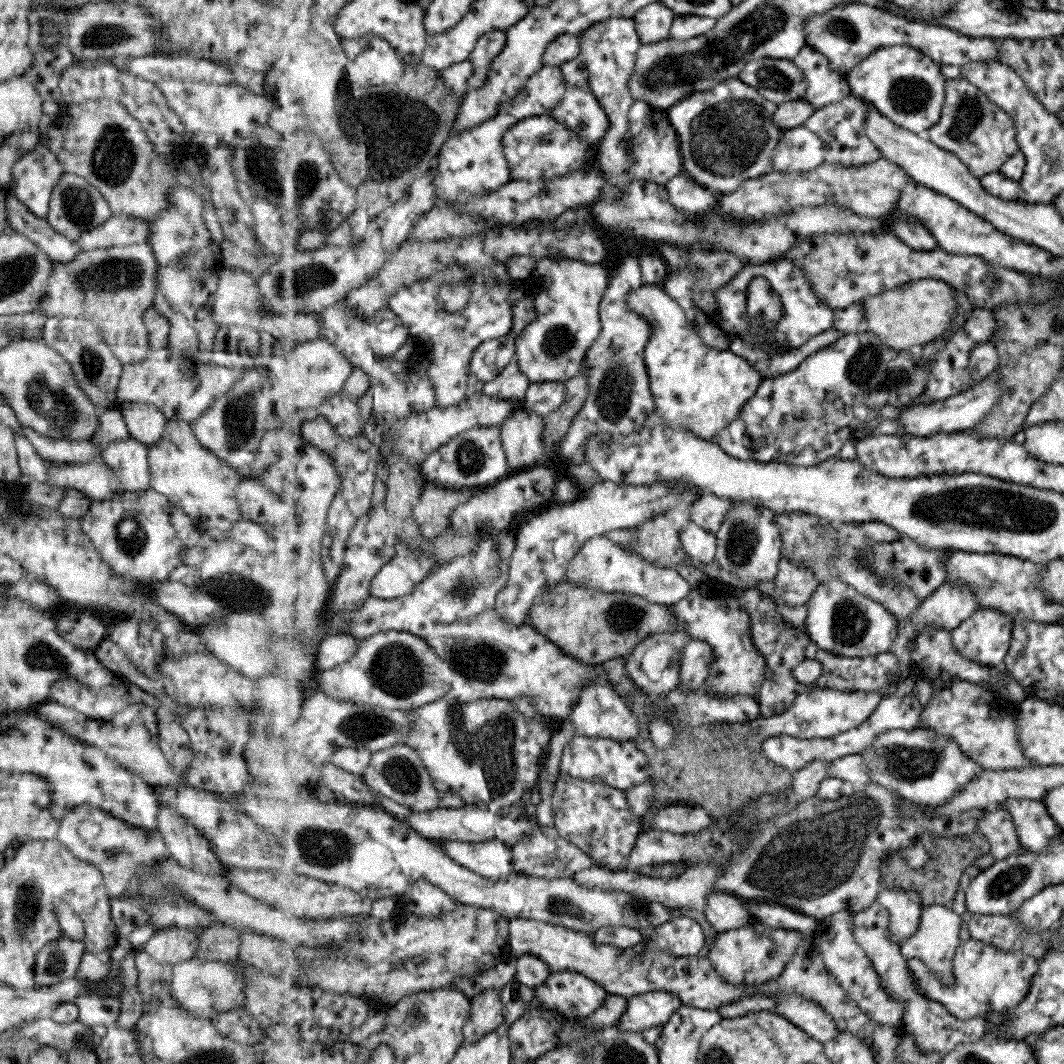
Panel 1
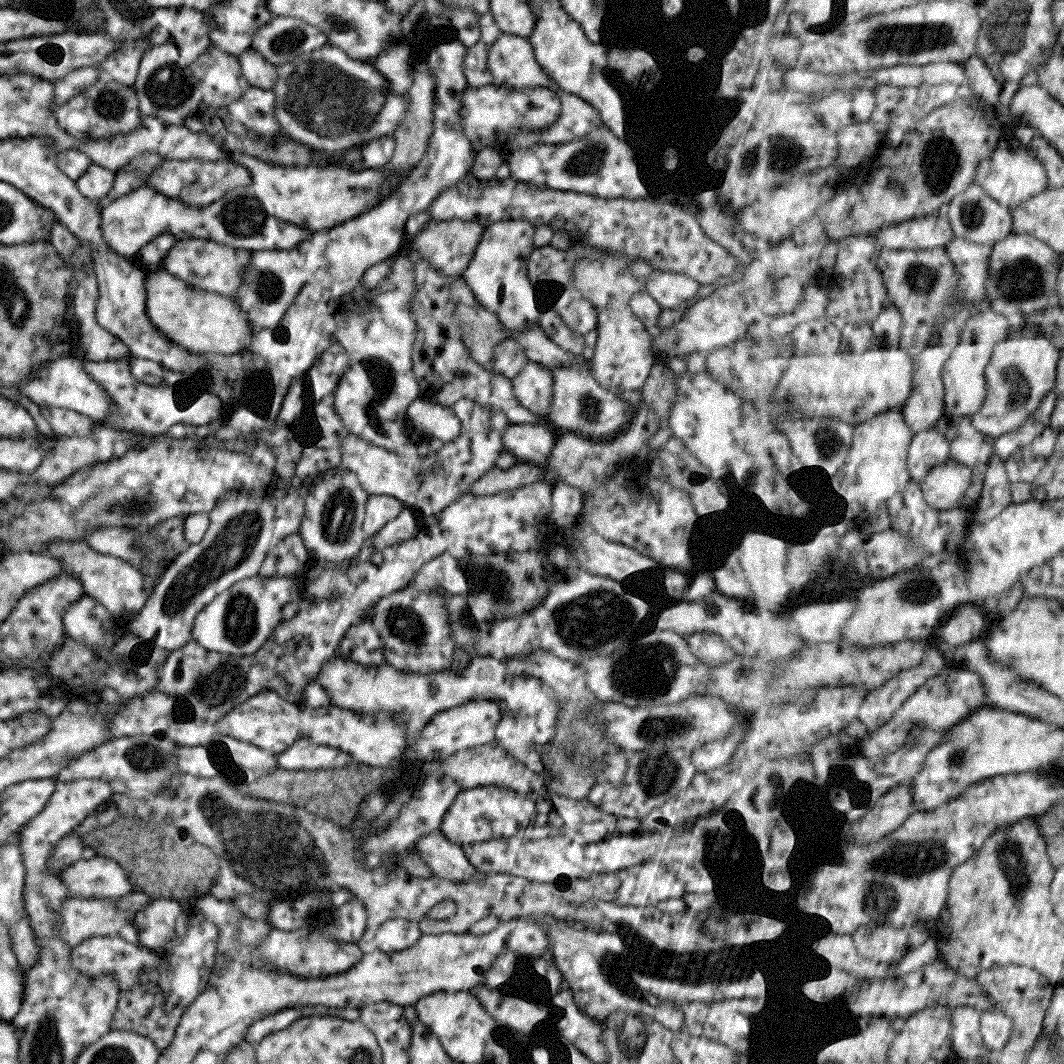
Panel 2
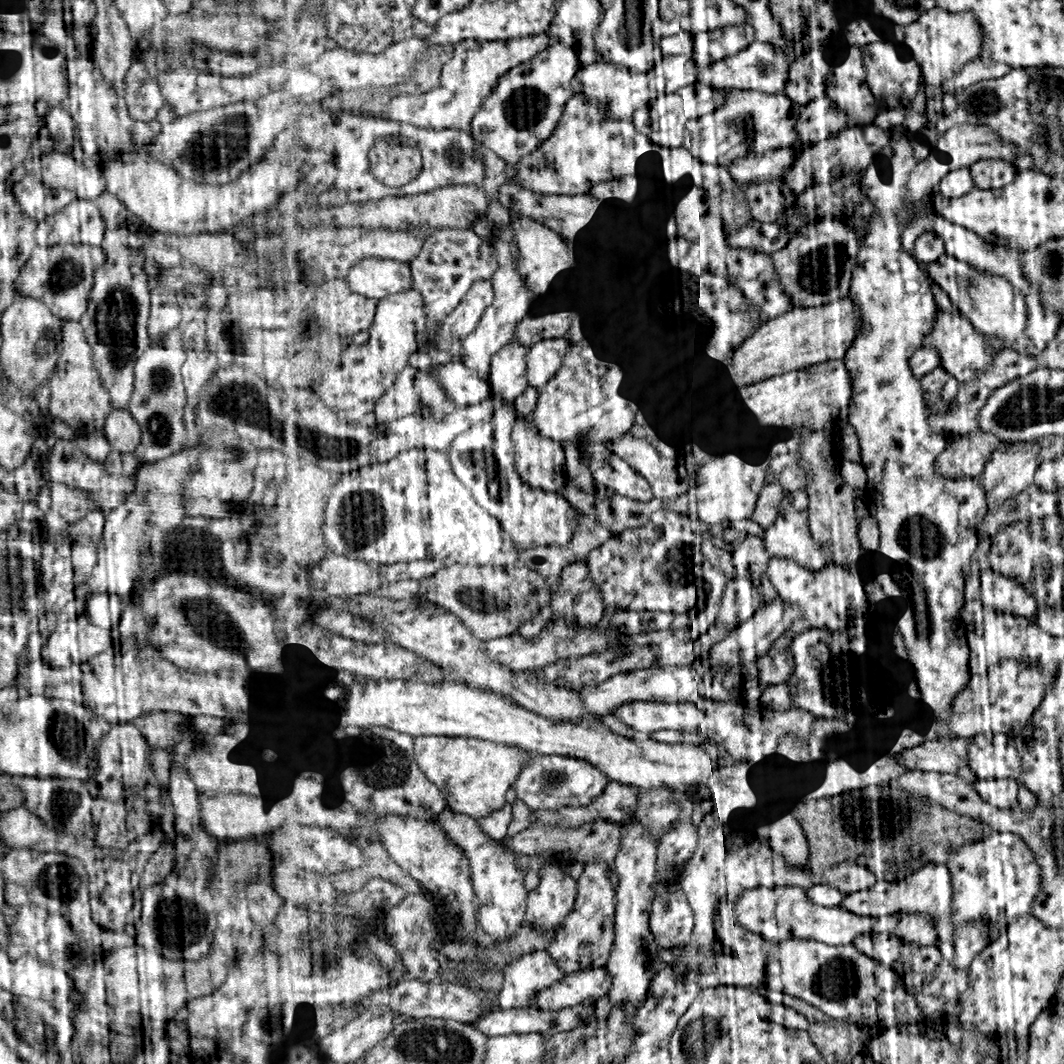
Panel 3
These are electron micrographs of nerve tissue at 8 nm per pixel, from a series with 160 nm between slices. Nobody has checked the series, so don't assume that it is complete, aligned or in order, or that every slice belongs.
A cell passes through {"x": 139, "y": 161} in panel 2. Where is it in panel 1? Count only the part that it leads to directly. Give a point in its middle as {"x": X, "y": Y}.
{"x": 1042, "y": 225}

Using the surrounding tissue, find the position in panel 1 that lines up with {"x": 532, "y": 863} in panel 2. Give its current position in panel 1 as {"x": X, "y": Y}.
{"x": 543, "y": 865}

